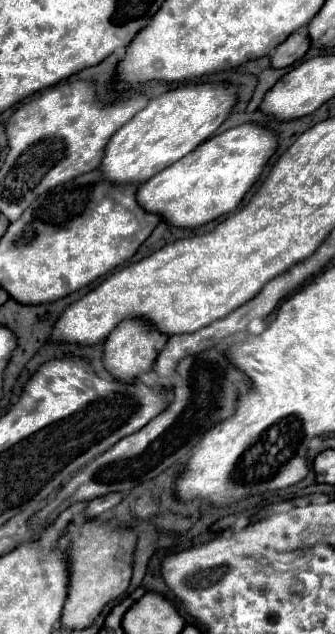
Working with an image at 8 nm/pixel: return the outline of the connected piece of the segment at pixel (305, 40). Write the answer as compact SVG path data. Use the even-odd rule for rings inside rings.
M305 30L291 34L281 46L277 46L275 54L271 56L271 66L273 68L287 68L287 66L295 64L309 50L309 44L311 42L309 42L309 36L305 34Z

